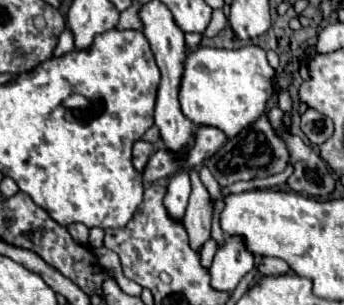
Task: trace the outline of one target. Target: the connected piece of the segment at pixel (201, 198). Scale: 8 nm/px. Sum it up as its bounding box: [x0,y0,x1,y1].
[183,169,213,253]

